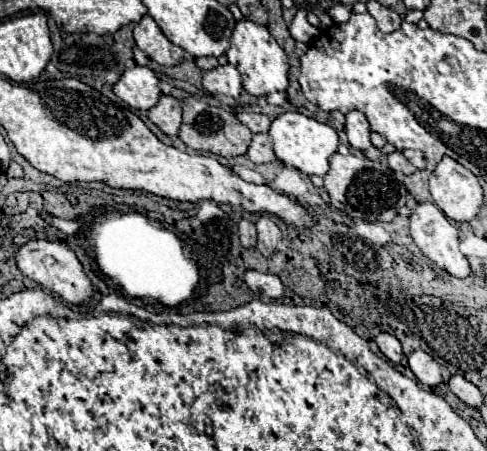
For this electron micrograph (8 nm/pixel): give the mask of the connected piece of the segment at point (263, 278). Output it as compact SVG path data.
M247 270L243 274L243 280L257 294L263 294L267 298L281 298L283 296L283 284L281 284L277 274L265 274L265 272L257 272L257 270Z

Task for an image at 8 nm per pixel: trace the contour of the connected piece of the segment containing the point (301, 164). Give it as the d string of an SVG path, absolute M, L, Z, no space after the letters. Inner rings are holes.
M283 112L281 116L277 116L269 128L269 136L273 138L277 158L309 176L325 176L329 172L329 156L337 152L339 146L339 136L333 126L321 124L299 112Z

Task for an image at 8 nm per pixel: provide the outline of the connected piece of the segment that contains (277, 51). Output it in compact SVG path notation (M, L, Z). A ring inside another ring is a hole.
M241 18L235 22L233 34L231 34L231 46L225 52L229 58L229 64L233 64L241 78L243 78L243 88L253 94L271 94L271 92L283 92L289 84L289 64L285 52L279 48L275 38L269 34L269 30L249 18Z

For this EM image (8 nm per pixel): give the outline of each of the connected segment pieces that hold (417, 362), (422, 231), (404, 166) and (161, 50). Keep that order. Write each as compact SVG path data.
M415 350L409 356L409 368L425 386L437 386L441 382L441 368L437 360L433 356L427 356L427 352L423 350Z
M419 202L413 210L413 214L409 216L409 230L411 230L411 238L413 242L421 248L421 252L435 262L439 268L447 270L449 274L457 276L457 278L465 278L469 276L469 262L465 260L465 256L459 252L459 238L457 238L457 228L451 226L449 218L431 202Z
M391 152L389 156L387 156L387 160L389 160L389 168L391 170L395 170L395 172L403 172L403 174L413 174L417 168L401 154L401 152Z
M143 16L141 22L135 24L133 36L135 36L135 44L157 64L175 66L185 58L185 50L169 42L151 16Z

